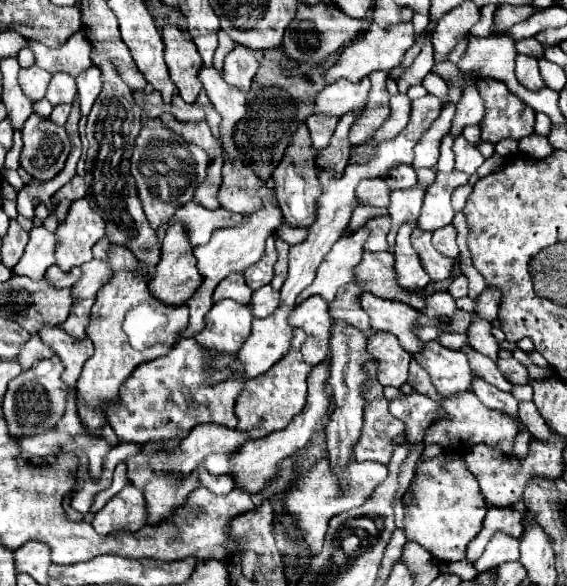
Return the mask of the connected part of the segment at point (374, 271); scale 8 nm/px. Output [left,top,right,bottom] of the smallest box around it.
[353,250,425,310]

